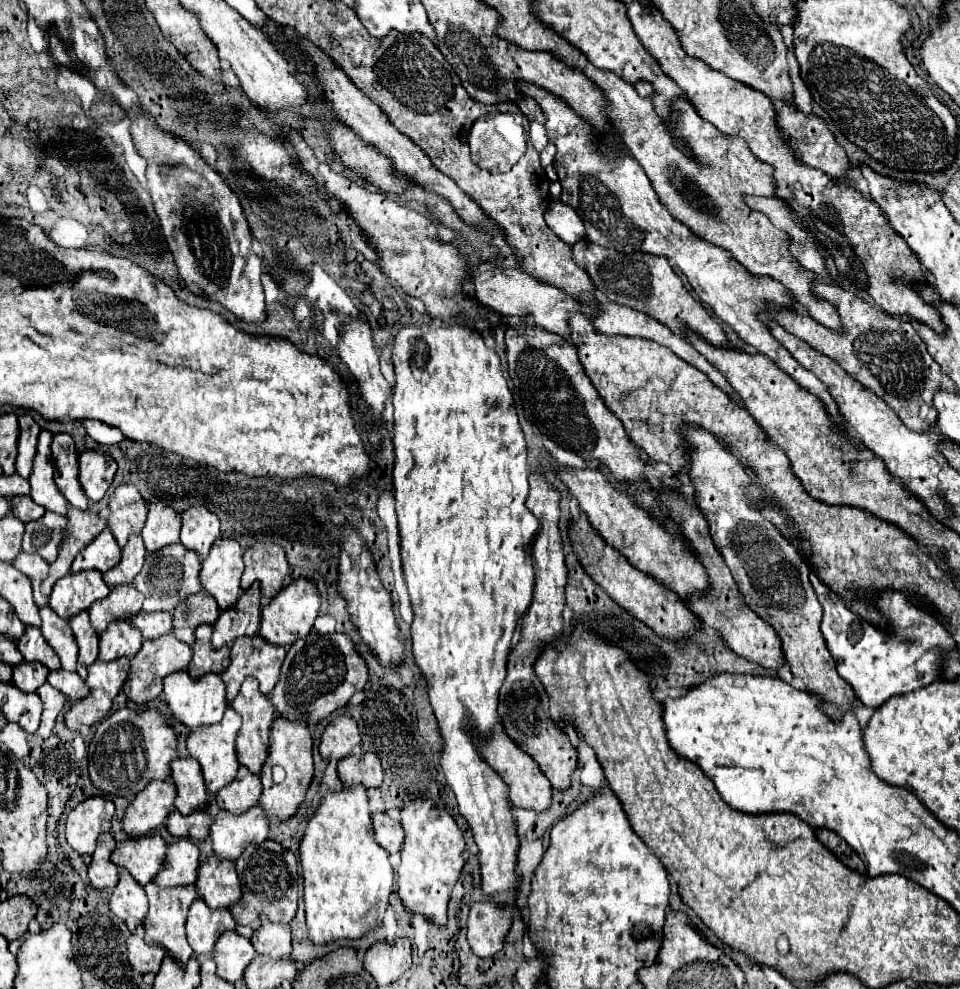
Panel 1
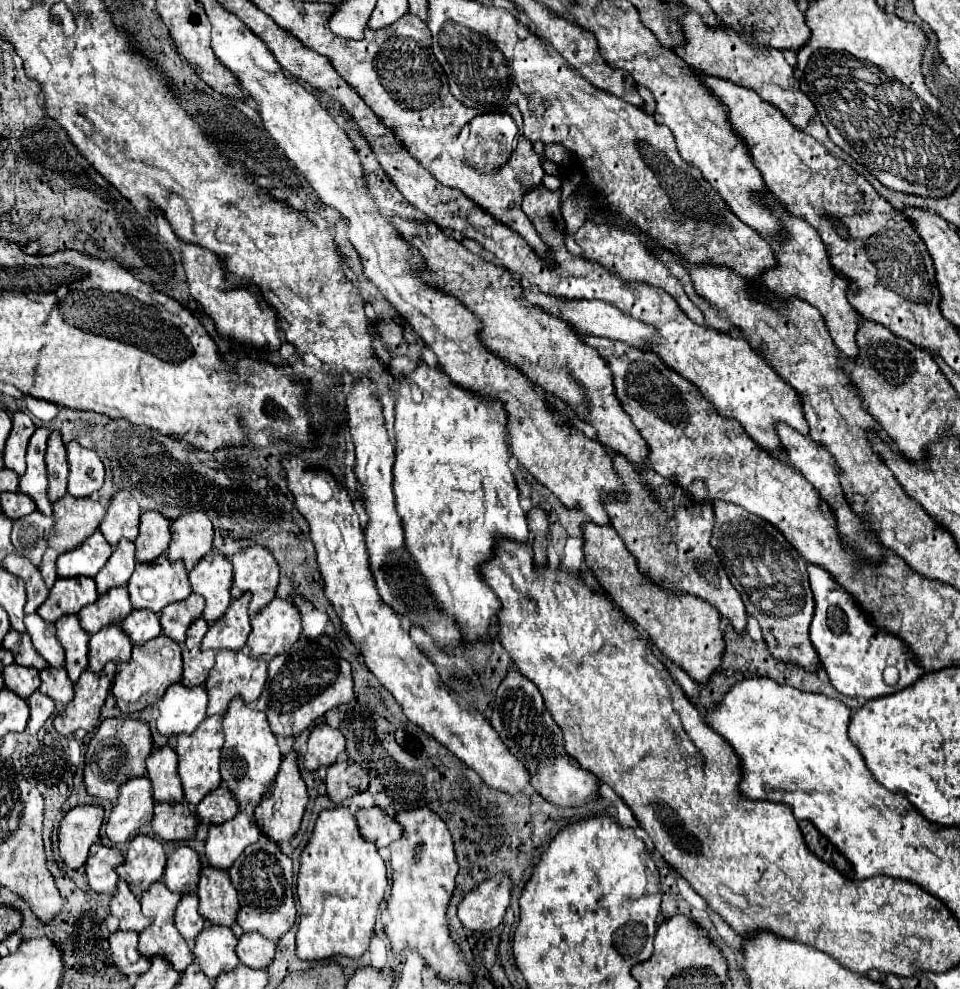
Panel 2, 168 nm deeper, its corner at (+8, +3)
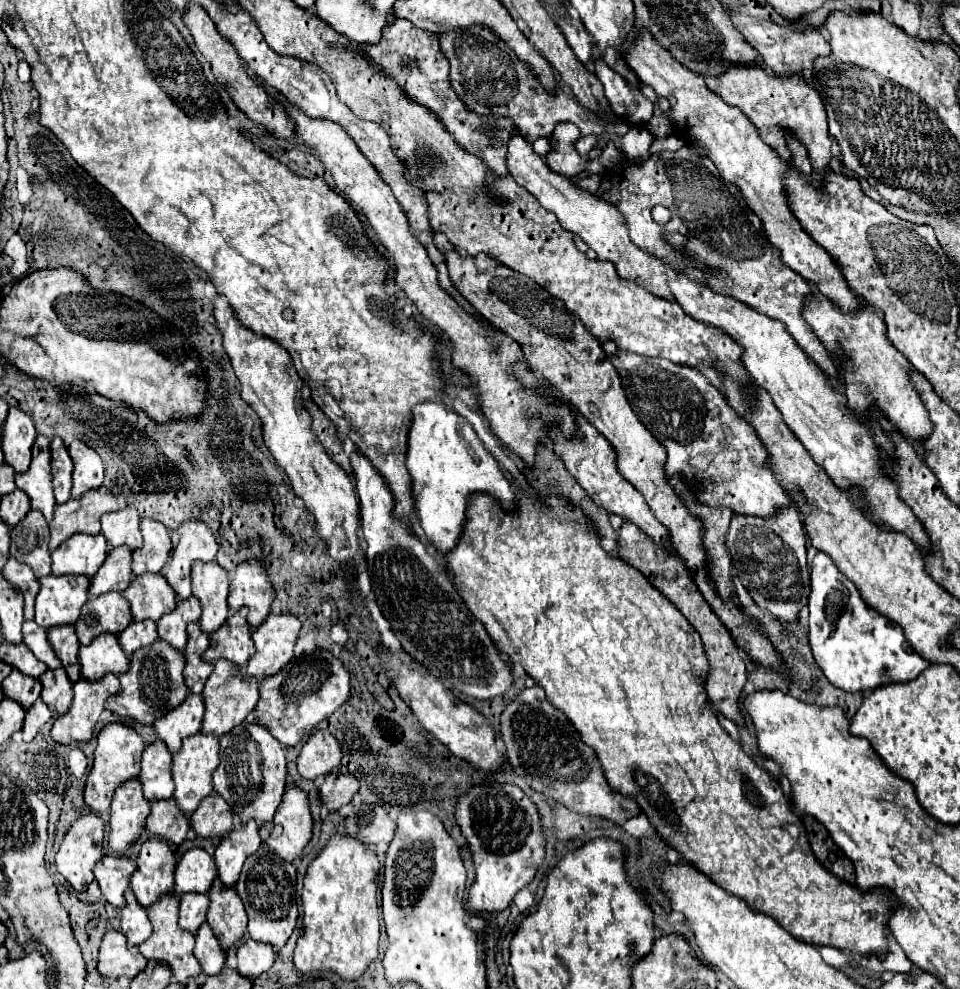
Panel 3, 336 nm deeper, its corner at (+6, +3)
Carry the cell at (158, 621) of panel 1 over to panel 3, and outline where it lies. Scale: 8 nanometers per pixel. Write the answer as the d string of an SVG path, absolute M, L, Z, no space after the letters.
M144 620L144 622L132 622L126 630L118 634L120 646L126 650L126 654L132 654L132 650L138 650L142 646L148 646L150 642L158 640L156 634L156 622Z

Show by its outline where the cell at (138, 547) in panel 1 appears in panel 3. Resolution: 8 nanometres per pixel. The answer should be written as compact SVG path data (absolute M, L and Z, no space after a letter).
M128 546L112 548L104 560L104 566L100 566L90 580L90 596L100 596L110 590L124 592L132 582L132 576L132 550L128 550Z

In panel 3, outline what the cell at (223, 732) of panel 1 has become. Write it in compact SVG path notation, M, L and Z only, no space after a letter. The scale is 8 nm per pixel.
M196 732L196 734L184 738L180 752L174 754L174 768L172 768L174 784L176 784L174 800L178 802L178 808L186 816L190 816L196 810L200 800L204 800L206 796L212 794L212 790L214 790L214 786L212 786L212 772L218 766L218 752L220 752L218 738L214 734Z

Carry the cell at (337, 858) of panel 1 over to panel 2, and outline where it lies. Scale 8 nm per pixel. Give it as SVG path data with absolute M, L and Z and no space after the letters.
M346 806L324 810L312 838L300 856L298 900L302 906L296 932L300 960L326 960L332 956L360 958L370 944L378 904L386 890L386 866L378 848L358 834L354 816Z

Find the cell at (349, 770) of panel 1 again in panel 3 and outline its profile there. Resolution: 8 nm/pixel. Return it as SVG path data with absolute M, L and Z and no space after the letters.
M330 772L326 774L326 780L320 788L320 798L328 806L330 812L340 810L344 804L352 800L352 796L358 792L360 782L352 774L342 772Z

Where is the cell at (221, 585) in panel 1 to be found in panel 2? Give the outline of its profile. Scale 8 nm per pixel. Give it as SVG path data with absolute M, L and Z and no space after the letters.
M212 550L202 558L194 570L188 574L192 592L206 600L204 620L212 624L220 620L230 606L230 586L232 586L232 566L226 556Z

